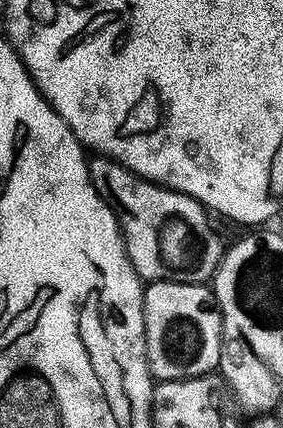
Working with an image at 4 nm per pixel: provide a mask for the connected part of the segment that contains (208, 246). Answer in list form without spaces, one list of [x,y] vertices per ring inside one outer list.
[[[95,155],[87,168],[93,189],[97,189],[119,222],[127,256],[140,279],[147,283],[181,281],[206,284],[214,276],[225,243],[211,228],[212,216],[203,204],[179,191],[142,179],[106,155]]]

